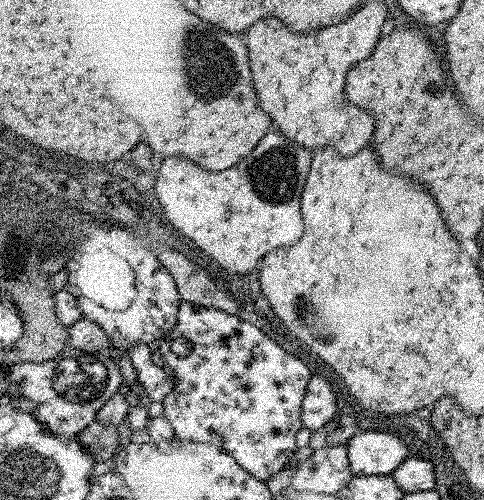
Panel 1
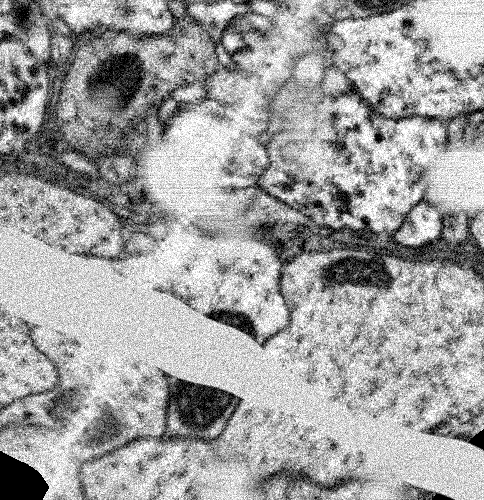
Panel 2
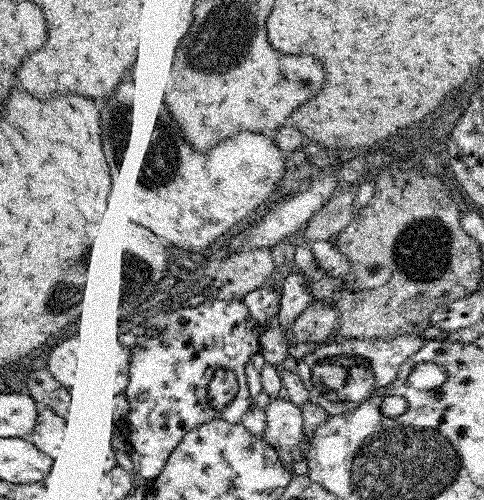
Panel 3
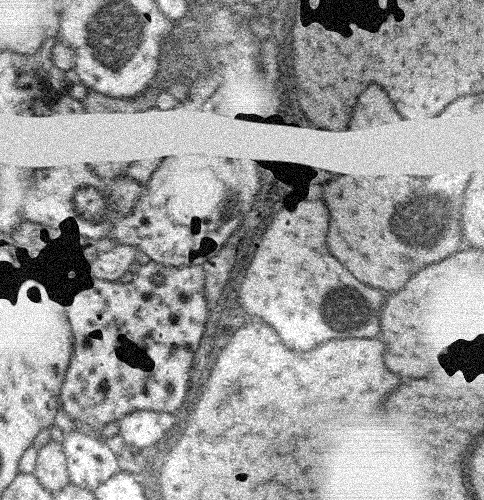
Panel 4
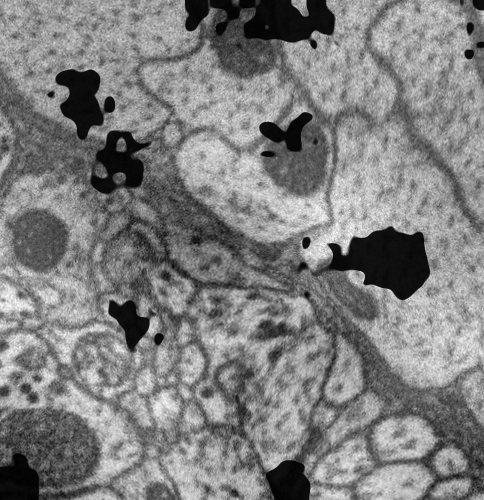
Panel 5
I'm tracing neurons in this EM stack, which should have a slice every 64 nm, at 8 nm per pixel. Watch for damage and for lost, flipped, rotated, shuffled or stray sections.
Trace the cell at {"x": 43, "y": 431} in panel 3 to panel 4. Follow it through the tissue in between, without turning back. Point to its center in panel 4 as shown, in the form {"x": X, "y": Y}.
{"x": 90, "y": 464}

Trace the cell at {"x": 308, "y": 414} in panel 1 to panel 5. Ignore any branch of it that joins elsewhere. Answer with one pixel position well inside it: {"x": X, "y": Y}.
{"x": 347, "y": 377}

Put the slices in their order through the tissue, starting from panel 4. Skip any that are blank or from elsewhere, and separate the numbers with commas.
4, 1, 2, 5, 3

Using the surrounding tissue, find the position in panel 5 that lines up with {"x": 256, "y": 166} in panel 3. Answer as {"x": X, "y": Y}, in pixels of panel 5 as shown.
{"x": 197, "y": 153}

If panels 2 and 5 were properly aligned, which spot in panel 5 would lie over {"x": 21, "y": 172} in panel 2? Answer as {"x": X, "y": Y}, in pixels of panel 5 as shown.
{"x": 31, "y": 118}

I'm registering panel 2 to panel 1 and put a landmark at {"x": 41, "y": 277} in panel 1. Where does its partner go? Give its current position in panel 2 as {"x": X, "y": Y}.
{"x": 150, "y": 86}

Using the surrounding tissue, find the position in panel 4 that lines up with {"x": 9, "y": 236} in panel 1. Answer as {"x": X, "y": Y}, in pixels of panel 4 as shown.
{"x": 200, "y": 52}

